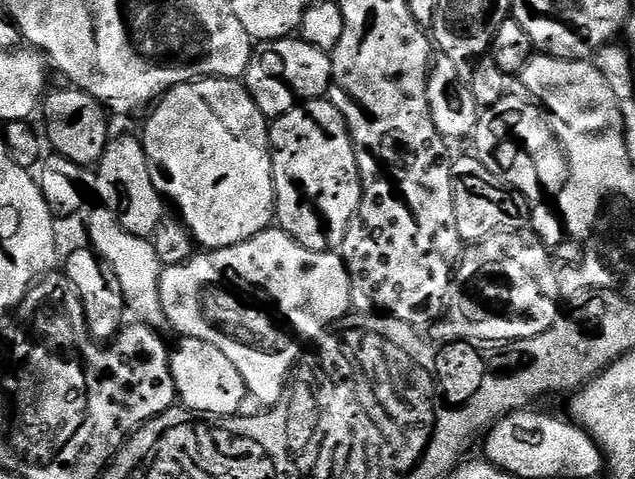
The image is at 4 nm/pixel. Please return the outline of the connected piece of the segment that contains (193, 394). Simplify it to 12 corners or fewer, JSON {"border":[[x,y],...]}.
{"border":[[207,340],[172,343],[180,405],[233,416],[247,396],[239,368]]}

